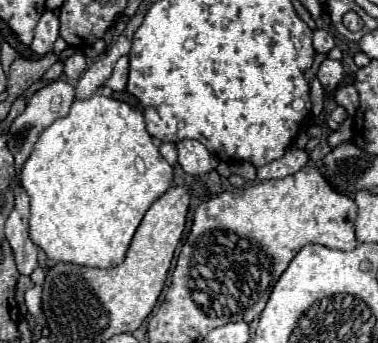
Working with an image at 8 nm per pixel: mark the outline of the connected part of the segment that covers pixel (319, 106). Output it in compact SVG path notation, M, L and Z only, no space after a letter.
M314 77L313 80L310 82L310 88L312 113L316 118L320 115L324 107L324 89L319 80L317 79L317 77Z

